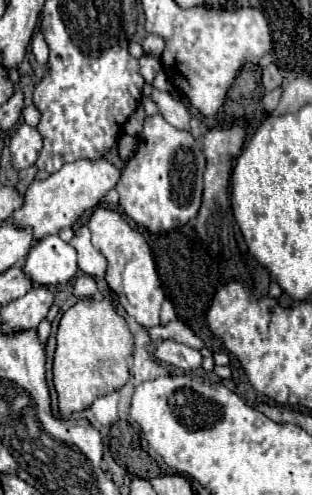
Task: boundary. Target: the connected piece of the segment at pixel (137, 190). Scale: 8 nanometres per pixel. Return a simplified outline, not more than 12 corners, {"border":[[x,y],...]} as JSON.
{"border":[[160,113],[116,185],[152,233],[198,215],[202,145]]}

